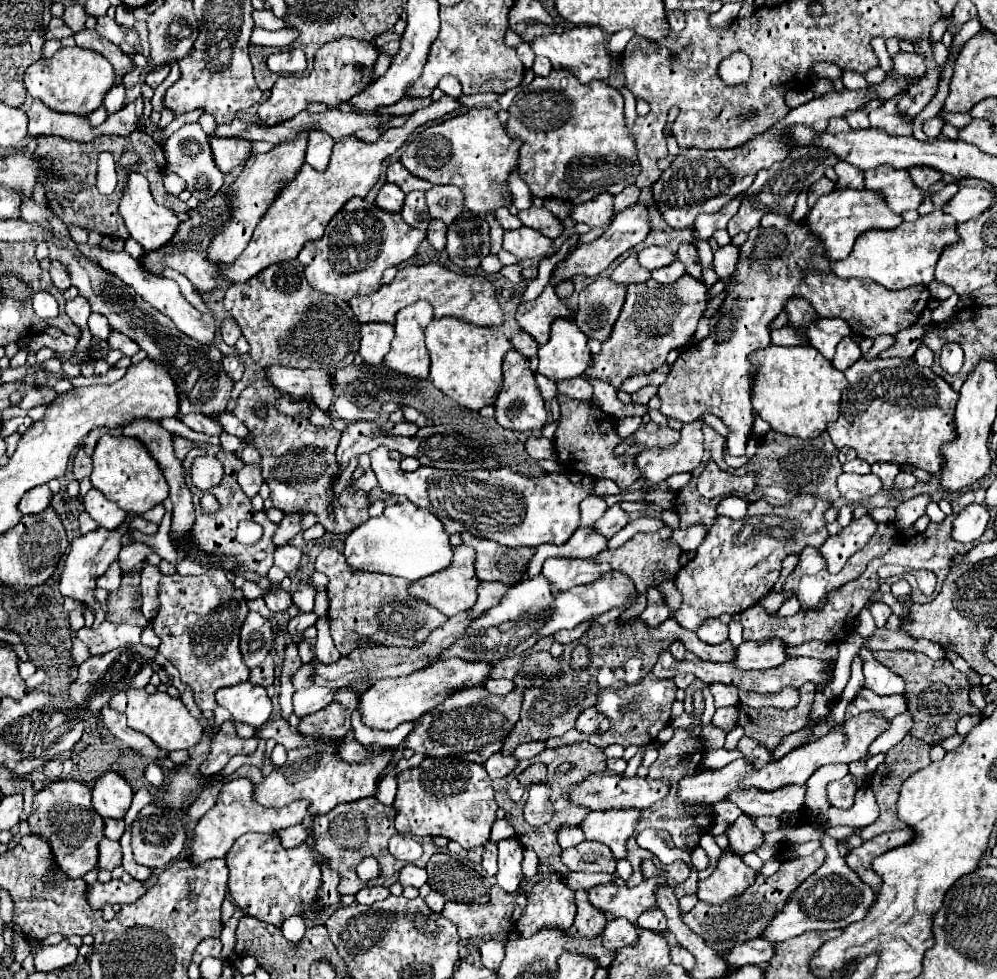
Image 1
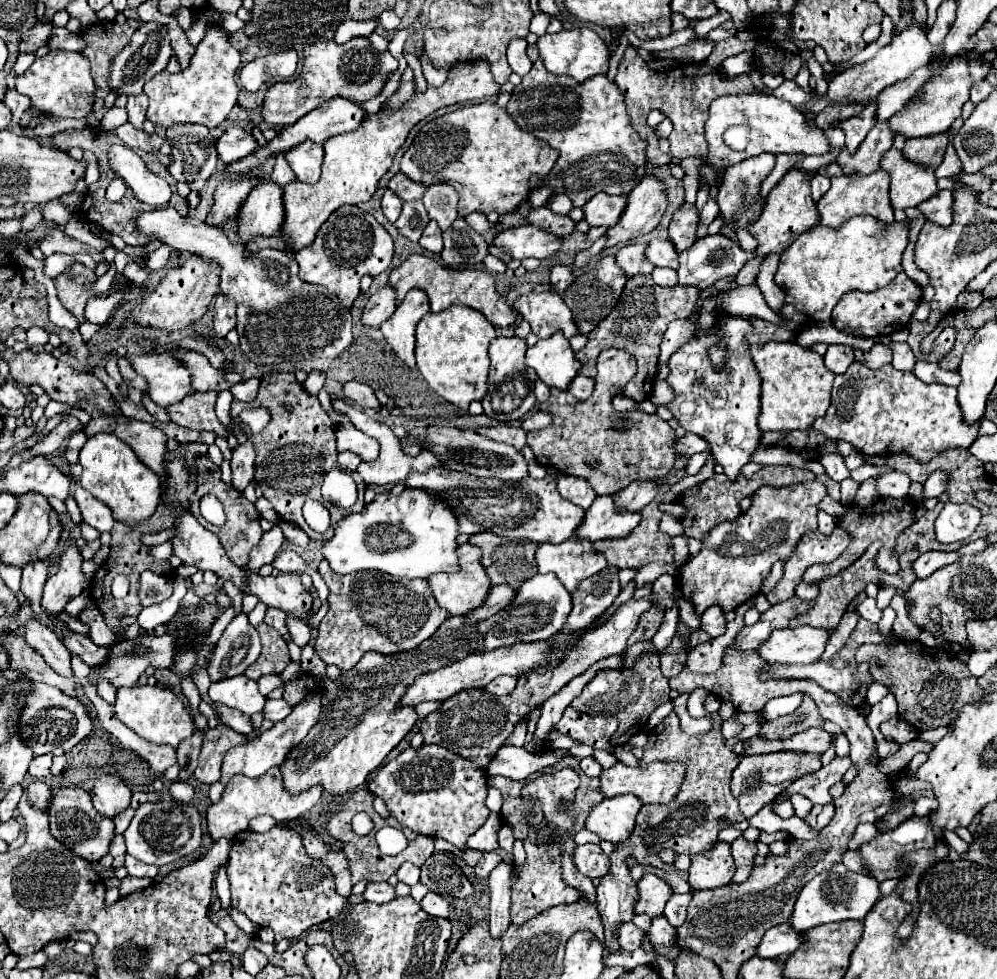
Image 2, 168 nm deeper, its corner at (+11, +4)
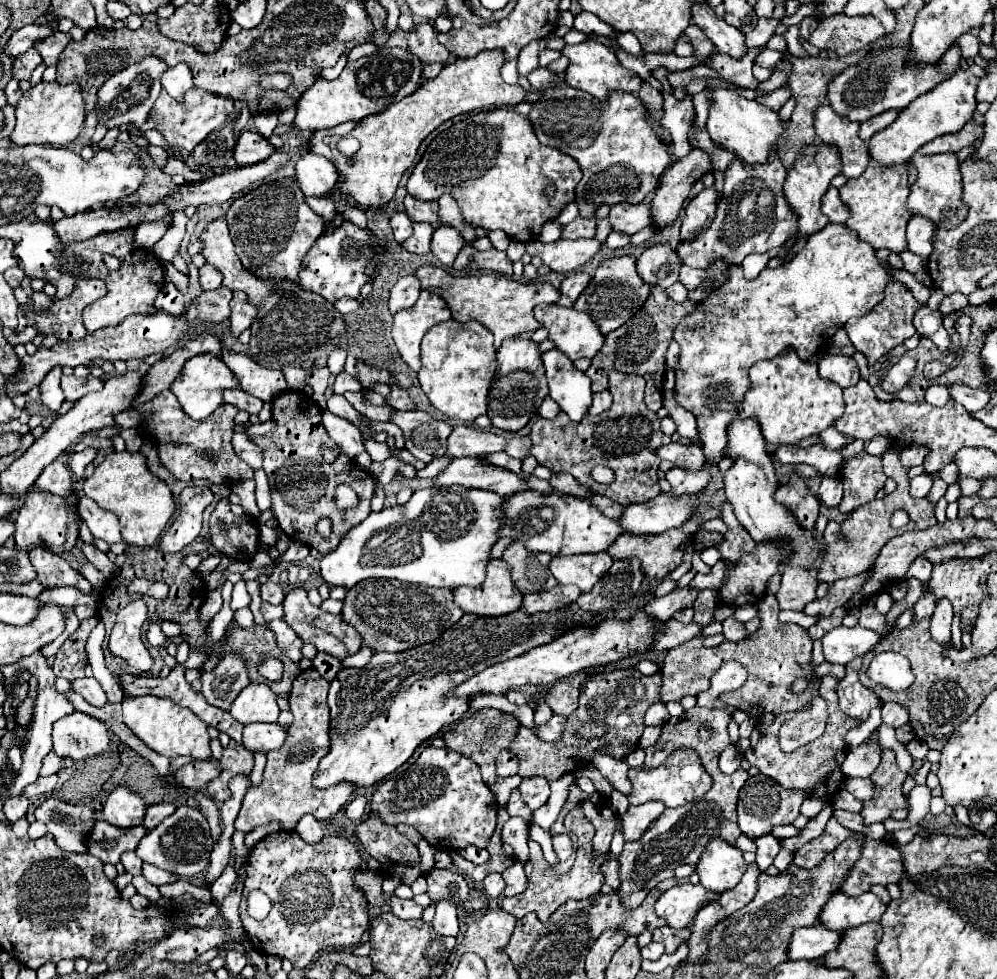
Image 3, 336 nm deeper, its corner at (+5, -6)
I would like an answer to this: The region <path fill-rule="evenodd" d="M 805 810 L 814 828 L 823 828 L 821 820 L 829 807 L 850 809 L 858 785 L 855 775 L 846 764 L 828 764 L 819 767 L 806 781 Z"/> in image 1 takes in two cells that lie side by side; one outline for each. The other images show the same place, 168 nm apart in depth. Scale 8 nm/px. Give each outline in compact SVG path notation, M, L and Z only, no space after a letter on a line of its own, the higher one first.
M828 764L819 767L806 781L805 810L807 810L814 828L823 828L821 820L829 809L827 795L828 783L840 779L849 773L846 764Z
M852 772L828 783L827 795L830 806L839 809L850 809L858 790L859 787L855 783L855 775Z

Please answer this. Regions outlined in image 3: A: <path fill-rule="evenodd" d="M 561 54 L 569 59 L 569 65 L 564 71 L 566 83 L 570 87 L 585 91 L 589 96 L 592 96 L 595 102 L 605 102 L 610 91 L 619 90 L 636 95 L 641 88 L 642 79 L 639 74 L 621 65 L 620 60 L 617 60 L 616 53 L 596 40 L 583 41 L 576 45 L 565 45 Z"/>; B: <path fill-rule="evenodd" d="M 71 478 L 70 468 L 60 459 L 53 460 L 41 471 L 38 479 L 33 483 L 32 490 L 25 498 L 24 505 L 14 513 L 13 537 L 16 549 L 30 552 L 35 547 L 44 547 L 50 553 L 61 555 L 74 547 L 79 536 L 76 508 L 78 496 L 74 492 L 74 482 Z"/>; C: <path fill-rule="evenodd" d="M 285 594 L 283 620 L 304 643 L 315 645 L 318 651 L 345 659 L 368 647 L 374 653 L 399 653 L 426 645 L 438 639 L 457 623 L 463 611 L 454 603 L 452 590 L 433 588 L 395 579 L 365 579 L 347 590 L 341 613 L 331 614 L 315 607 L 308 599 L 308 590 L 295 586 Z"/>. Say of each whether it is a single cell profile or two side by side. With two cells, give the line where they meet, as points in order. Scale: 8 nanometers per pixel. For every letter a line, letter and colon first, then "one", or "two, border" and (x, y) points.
A: one
B: two, border (32, 490), (42, 489), (56, 496), (63, 497), (74, 493)
C: two, border (341, 614), (341, 617), (355, 629), (360, 637), (361, 647)

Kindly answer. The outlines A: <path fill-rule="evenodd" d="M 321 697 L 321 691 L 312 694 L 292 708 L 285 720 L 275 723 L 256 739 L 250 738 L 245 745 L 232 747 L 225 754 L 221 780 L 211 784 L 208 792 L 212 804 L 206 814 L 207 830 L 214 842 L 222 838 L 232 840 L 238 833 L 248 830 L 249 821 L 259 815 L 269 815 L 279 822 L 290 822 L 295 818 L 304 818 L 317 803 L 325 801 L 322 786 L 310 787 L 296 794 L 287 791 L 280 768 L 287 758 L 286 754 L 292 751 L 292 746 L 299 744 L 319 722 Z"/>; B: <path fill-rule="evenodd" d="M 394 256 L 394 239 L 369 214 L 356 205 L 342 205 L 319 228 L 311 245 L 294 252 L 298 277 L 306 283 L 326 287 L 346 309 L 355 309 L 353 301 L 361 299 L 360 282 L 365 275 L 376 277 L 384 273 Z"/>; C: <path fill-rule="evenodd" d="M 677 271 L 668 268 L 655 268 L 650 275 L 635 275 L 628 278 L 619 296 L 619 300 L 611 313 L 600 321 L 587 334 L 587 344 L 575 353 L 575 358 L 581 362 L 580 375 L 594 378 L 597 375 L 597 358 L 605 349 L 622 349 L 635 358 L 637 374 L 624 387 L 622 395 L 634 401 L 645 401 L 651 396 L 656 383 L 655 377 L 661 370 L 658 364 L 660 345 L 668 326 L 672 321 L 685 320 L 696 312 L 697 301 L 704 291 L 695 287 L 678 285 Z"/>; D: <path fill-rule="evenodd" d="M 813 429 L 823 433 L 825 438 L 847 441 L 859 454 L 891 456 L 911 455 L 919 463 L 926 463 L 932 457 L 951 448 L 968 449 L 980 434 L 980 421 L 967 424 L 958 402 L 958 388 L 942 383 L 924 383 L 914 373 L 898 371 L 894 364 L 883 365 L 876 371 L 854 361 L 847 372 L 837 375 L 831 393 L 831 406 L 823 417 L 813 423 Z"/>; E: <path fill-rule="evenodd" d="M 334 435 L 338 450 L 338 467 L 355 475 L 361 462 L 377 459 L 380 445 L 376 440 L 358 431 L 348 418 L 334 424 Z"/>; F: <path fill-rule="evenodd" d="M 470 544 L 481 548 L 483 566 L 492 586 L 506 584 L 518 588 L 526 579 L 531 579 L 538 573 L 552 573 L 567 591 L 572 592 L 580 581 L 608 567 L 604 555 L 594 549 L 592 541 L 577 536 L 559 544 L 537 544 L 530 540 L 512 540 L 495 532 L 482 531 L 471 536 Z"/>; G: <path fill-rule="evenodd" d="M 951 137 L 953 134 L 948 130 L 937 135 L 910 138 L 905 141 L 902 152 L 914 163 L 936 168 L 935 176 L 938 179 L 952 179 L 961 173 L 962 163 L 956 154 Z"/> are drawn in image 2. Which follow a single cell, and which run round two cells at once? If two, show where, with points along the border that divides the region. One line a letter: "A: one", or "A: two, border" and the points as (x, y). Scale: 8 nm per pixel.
A: two, border (279, 766), (272, 767), (254, 778), (236, 773), (227, 782), (221, 797), (212, 803)
B: one
C: two, border (652, 274), (651, 278), (656, 285), (671, 287), (677, 284)
D: one
E: two, border (338, 452), (351, 450), (363, 461)
F: two, border (538, 544), (535, 551), (535, 562), (538, 572)
G: two, border (950, 142), (946, 145), (942, 161), (935, 167)

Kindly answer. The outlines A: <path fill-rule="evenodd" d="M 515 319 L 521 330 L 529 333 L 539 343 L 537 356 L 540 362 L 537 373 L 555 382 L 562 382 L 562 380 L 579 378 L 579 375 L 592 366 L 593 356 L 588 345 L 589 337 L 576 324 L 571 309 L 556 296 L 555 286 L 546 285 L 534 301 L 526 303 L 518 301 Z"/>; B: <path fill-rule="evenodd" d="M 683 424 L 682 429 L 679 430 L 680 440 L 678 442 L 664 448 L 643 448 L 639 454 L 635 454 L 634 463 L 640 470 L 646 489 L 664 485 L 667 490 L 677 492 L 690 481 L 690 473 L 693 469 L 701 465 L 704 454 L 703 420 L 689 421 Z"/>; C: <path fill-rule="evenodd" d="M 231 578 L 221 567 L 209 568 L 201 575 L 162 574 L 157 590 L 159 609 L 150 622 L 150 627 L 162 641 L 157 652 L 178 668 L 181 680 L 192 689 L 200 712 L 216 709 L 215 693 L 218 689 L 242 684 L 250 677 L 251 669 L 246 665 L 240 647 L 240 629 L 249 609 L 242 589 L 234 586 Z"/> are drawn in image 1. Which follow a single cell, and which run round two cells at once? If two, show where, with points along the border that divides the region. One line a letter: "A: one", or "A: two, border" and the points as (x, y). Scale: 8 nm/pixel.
A: two, border (573, 317), (557, 317), (550, 324), (548, 339), (539, 346)
B: two, border (689, 473), (687, 471), (674, 473), (664, 480), (664, 484)
C: one

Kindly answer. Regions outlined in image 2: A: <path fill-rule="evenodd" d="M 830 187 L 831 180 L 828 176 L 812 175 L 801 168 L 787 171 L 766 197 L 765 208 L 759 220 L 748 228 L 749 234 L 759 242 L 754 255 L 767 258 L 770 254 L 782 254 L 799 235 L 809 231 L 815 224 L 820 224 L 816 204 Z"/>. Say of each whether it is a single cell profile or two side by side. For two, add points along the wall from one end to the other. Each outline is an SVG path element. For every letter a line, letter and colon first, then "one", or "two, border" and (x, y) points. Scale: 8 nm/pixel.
A: two, border (813, 175), (809, 180), (809, 190), (810, 197), (816, 203)

